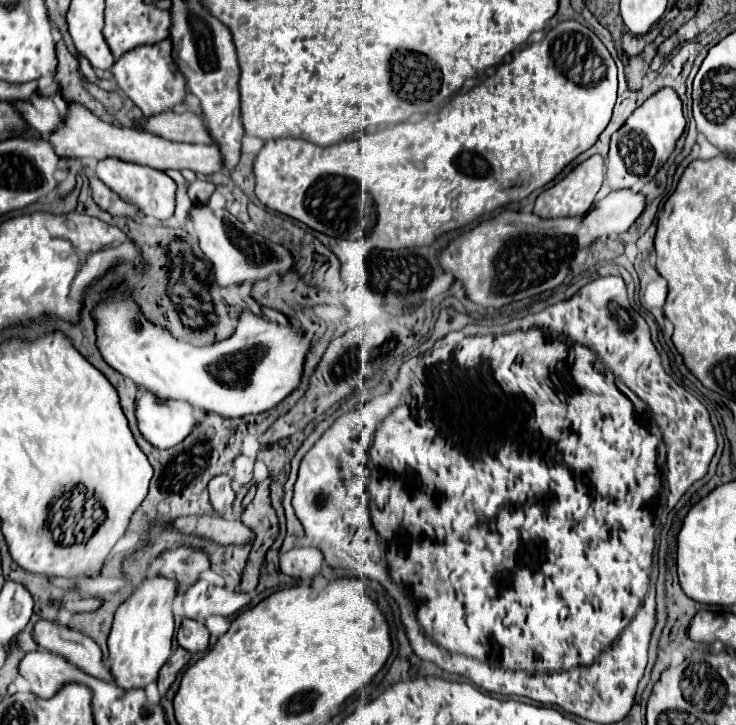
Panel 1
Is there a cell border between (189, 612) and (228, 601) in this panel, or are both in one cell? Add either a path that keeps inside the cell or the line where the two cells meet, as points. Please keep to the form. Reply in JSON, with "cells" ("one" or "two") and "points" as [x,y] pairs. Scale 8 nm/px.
{"cells":"one","points":[[203,605],[227,605]]}

